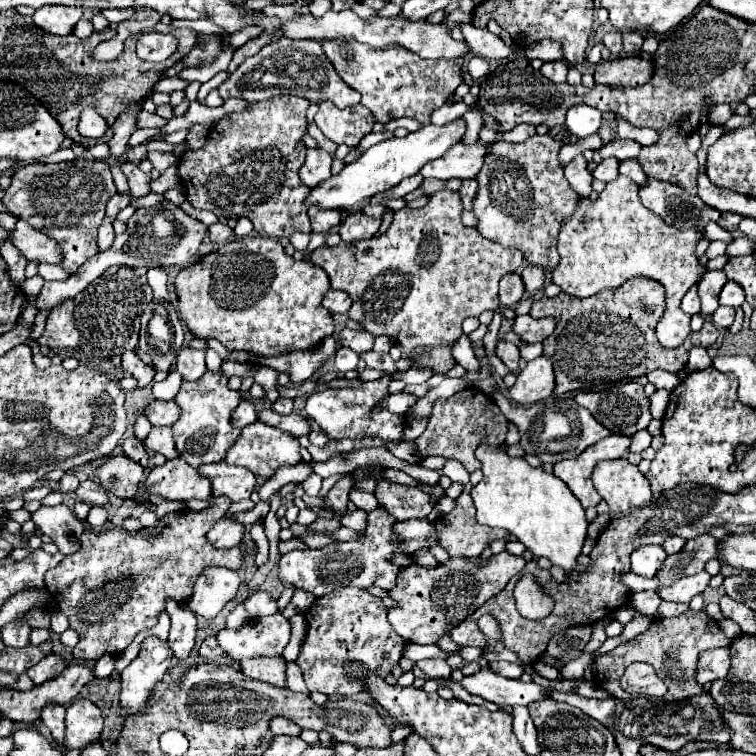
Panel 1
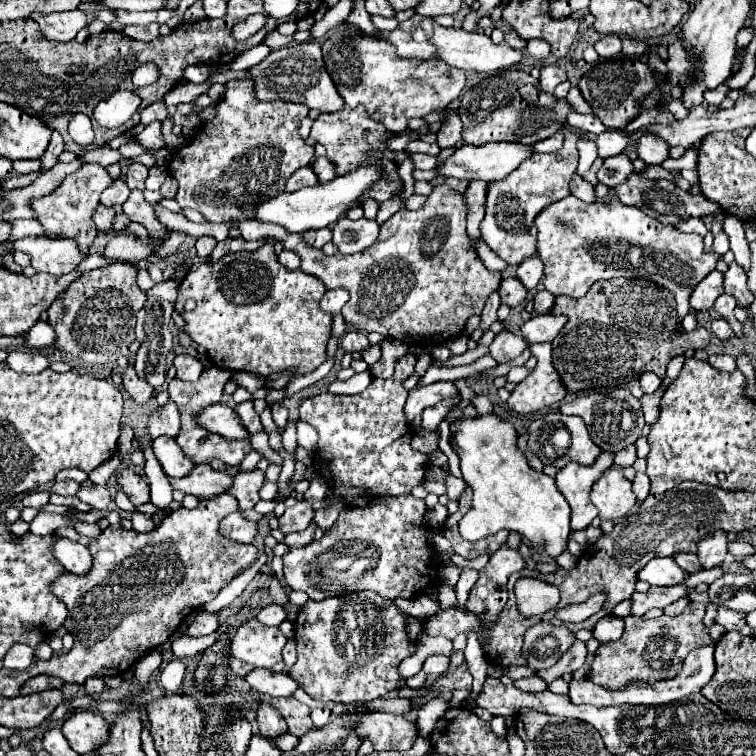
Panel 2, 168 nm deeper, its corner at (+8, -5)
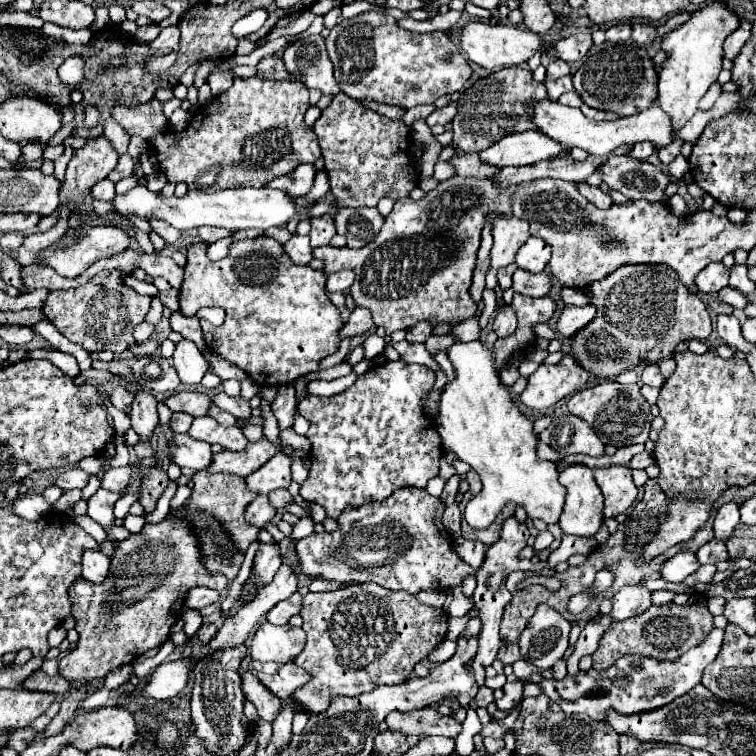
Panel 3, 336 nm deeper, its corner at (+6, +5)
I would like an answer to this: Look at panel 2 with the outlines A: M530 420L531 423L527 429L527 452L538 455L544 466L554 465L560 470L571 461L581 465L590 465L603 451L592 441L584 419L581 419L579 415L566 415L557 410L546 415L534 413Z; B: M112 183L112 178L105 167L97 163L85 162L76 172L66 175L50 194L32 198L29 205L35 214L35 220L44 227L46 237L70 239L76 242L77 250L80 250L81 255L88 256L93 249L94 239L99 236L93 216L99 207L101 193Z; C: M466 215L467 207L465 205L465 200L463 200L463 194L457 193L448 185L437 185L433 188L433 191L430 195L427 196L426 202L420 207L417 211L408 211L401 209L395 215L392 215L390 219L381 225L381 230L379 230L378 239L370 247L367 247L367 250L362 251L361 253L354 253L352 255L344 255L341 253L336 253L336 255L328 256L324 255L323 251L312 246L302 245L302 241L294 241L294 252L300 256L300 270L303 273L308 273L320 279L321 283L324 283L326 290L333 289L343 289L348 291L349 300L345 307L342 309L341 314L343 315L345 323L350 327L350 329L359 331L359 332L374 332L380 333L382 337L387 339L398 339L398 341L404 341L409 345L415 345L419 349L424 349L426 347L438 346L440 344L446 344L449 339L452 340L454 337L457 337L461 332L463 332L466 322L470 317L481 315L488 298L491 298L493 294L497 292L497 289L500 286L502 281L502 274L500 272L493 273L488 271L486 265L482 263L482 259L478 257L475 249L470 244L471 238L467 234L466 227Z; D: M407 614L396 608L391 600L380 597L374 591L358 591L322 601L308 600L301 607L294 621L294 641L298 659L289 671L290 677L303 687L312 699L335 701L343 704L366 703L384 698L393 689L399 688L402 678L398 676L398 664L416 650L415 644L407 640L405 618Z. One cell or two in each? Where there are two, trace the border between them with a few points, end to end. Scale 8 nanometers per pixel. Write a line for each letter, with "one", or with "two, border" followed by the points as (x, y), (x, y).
A: one
B: one
C: one
D: one

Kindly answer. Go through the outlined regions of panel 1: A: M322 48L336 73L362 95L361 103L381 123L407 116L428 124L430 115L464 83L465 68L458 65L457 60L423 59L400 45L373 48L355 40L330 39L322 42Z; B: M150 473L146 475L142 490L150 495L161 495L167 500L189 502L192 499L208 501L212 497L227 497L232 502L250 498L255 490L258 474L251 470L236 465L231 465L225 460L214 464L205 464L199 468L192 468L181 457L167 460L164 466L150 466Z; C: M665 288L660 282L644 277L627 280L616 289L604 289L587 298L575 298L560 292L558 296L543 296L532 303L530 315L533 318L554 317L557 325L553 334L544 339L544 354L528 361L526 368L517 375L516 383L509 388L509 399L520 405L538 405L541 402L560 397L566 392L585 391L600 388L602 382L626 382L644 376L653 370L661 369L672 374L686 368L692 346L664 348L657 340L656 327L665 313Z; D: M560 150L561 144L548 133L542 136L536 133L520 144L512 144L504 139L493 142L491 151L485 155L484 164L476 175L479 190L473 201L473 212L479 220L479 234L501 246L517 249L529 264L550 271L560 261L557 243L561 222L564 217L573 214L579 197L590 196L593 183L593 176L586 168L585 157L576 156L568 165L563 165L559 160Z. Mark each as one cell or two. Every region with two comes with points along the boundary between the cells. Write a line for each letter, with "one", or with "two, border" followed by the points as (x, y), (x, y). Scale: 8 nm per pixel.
A: one
B: two, border (196, 469), (210, 482), (212, 495)
C: two, border (542, 355), (548, 357), (552, 364), (555, 379), (554, 395)
D: two, border (565, 165), (564, 177), (579, 196)

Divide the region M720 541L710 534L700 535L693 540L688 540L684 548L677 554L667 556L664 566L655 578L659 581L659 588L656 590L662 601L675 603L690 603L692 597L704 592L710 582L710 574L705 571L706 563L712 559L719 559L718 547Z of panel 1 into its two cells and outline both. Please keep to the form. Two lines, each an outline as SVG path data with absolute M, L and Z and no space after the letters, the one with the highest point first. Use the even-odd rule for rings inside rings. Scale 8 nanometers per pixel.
M710 534L688 540L680 552L667 556L659 574L655 574L659 587L667 586L678 578L705 571L707 562L720 558L719 544L719 539Z
M706 571L693 574L693 576L684 576L667 586L659 587L656 594L662 601L690 603L692 597L705 591L704 589L708 586L710 578L710 574Z

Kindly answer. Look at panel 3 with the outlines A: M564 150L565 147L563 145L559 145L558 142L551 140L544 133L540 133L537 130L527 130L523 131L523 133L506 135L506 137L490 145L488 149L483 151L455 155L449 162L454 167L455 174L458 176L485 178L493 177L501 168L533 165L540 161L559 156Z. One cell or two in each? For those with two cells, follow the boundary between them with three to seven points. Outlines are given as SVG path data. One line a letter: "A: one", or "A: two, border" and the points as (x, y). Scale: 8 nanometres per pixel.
A: two, border (479, 152), (478, 155), (484, 161), (495, 164), (500, 168)

